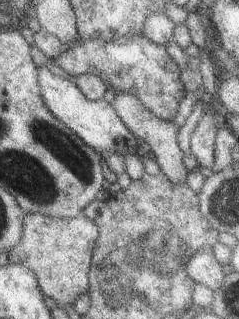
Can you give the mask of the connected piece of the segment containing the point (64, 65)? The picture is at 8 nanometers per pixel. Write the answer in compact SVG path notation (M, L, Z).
M143 34L104 41L102 38L82 40L66 46L63 52L52 60L56 67L63 69L71 77L94 74L112 85L116 92L126 91L135 95L147 111L158 119L174 120L178 106L185 94L182 85L181 69L170 57L165 45L150 41Z

